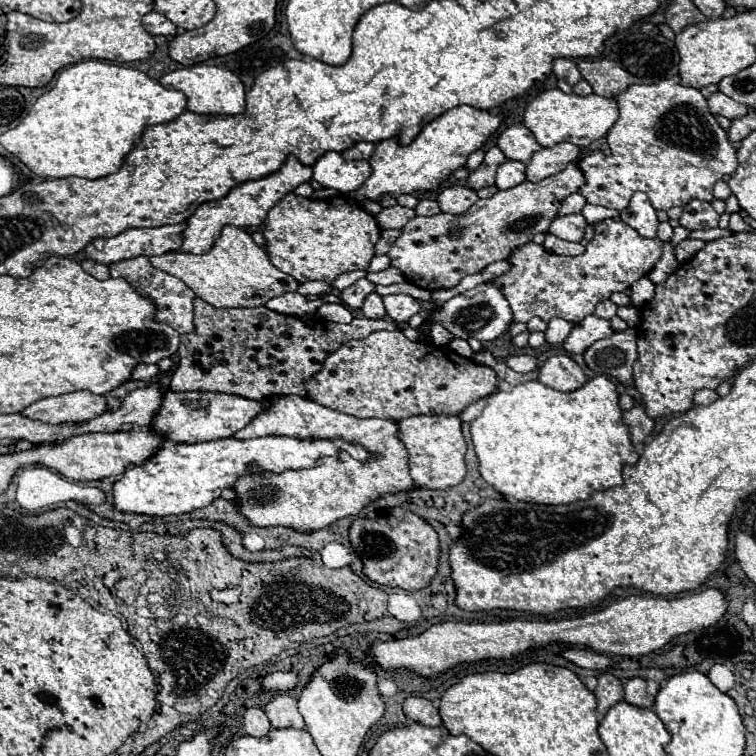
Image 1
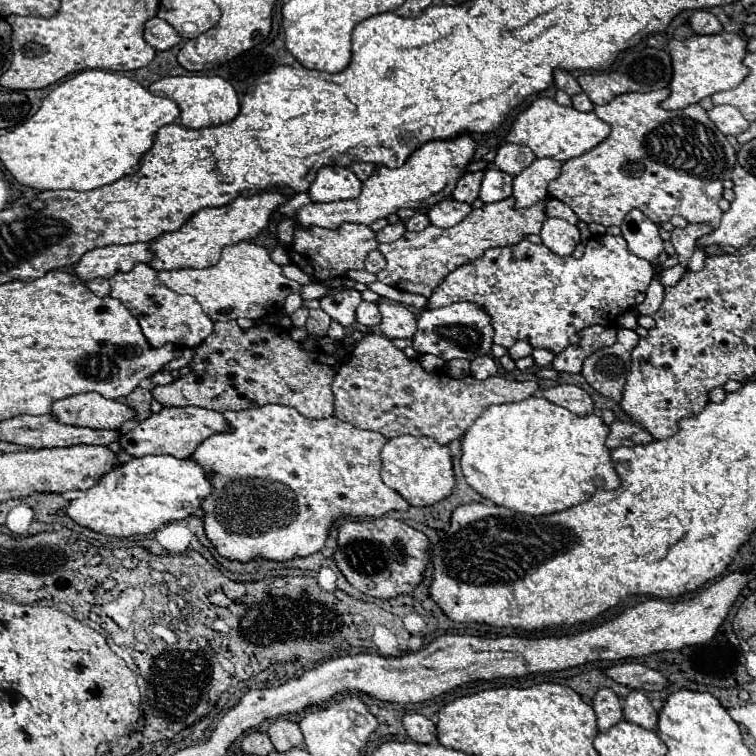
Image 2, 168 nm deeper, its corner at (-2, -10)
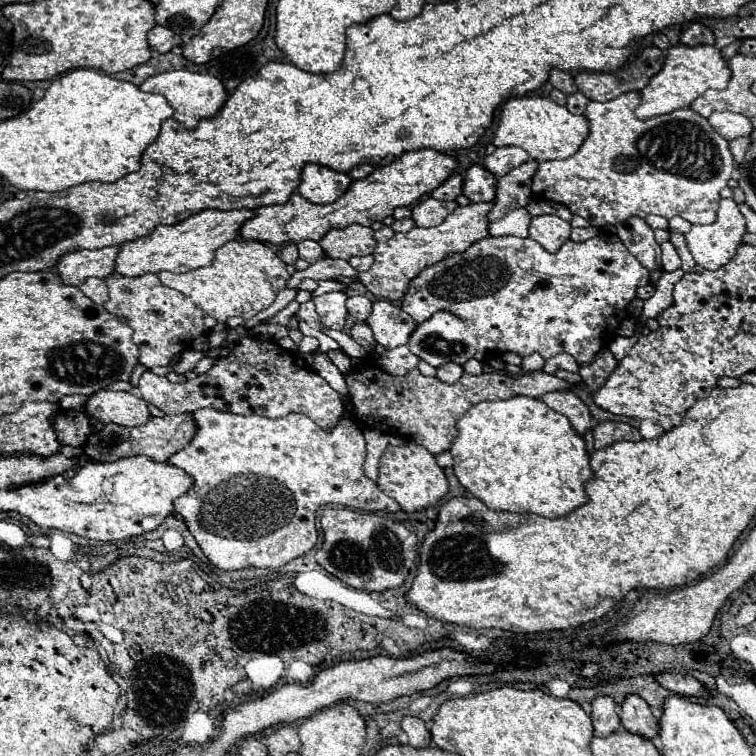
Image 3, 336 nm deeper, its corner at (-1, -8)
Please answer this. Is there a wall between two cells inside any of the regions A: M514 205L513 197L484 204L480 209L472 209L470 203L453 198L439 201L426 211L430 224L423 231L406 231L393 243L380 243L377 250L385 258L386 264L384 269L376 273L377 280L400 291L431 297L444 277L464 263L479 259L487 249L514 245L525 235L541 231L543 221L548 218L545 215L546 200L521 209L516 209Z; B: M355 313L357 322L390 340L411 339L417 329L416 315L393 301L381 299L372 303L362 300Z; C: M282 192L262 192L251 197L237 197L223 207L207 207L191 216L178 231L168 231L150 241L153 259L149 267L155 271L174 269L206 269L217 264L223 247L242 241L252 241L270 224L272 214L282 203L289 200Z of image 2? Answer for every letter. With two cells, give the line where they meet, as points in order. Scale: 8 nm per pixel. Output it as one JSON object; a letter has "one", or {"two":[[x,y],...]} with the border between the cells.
{"A":{"two":[[472,210],[451,226],[441,227],[430,224]]},"B":{"two":[[378,302],[377,308],[381,317],[376,328],[377,330]]},"C":"one"}

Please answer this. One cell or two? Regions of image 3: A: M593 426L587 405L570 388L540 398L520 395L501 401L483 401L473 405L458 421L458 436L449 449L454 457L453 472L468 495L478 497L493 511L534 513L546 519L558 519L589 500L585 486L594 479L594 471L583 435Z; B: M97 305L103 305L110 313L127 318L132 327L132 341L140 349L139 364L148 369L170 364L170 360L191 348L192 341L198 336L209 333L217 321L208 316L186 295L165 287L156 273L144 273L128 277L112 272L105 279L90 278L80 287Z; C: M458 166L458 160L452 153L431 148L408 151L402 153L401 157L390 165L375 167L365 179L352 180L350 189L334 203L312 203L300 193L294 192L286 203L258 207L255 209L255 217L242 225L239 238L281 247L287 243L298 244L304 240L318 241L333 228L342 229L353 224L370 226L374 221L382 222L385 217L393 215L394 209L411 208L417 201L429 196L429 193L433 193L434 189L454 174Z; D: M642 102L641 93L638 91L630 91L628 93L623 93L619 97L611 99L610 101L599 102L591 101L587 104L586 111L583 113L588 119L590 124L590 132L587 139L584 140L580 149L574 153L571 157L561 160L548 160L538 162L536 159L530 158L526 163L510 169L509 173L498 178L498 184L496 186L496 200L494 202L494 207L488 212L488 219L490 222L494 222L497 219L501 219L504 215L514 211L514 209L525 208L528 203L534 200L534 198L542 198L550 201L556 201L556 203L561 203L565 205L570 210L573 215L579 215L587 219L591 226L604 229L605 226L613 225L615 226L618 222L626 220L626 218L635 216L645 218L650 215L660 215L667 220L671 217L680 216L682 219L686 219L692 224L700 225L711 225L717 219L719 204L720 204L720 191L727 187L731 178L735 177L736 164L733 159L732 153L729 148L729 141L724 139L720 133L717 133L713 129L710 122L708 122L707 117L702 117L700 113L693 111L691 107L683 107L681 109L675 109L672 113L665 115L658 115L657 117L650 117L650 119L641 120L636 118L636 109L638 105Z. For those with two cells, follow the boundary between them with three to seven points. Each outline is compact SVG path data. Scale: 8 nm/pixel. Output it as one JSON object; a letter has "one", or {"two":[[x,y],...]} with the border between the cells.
{"A":{"two":[[539,398],[553,410],[561,412],[571,426],[582,436]]},"B":{"two":[[105,279],[104,282],[108,295],[103,306]]},"C":"one","D":{"two":[[539,162],[531,183],[531,190],[535,197]]}}

